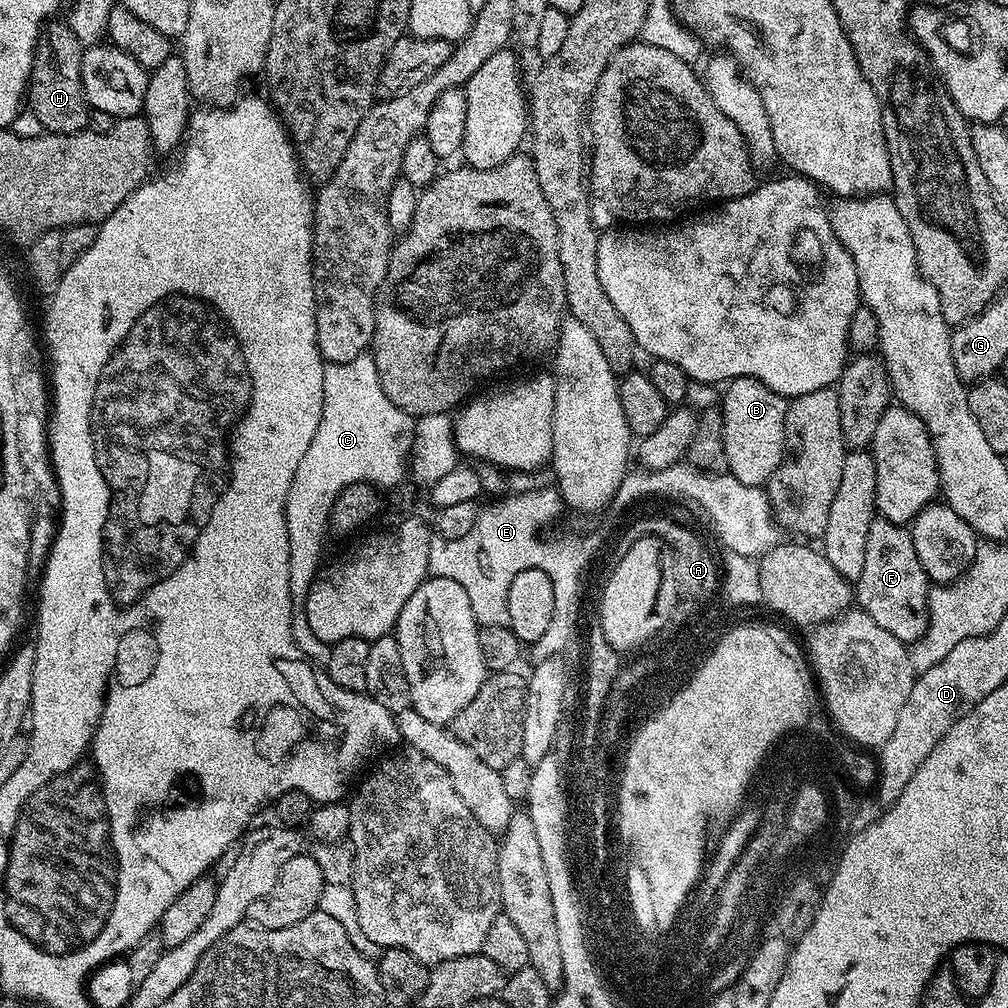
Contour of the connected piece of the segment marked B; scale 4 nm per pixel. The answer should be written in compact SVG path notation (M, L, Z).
M749 376L727 381L722 401L721 416L724 423L725 456L727 471L738 482L755 488L767 485L768 479L776 473L786 459L786 410L789 401L770 386Z

